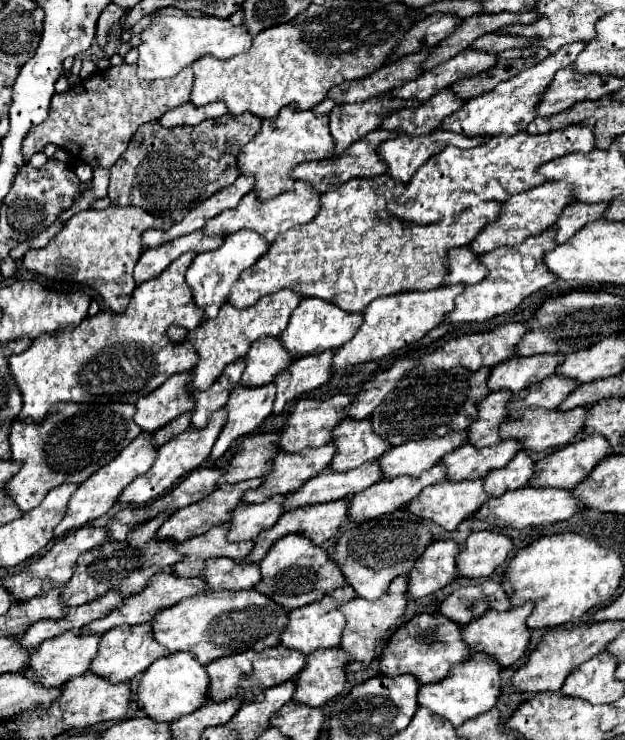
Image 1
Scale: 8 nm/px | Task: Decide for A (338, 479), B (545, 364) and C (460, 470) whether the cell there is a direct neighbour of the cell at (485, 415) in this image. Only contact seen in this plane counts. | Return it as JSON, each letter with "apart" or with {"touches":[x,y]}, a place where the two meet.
{"A":"apart","B":{"touches":[502,390]},"C":{"touches":[483,446]}}

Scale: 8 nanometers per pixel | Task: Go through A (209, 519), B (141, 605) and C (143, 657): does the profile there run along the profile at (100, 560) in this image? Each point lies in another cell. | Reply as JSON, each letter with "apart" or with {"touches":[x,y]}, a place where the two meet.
{"A":{"touches":[158,529]},"B":{"touches":[146,583]},"C":"apart"}

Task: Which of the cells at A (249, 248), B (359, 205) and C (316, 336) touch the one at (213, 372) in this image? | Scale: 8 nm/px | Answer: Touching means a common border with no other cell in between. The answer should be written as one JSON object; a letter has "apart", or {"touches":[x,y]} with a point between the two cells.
{"A":{"touches":[218,312]},"B":{"touches":[265,296]},"C":{"touches":[290,317]}}

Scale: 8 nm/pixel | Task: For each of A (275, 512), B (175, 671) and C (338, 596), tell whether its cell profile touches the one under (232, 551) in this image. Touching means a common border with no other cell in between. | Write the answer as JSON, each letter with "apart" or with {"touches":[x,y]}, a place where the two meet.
{"A":{"touches":[234,542]},"B":"apart","C":"apart"}

